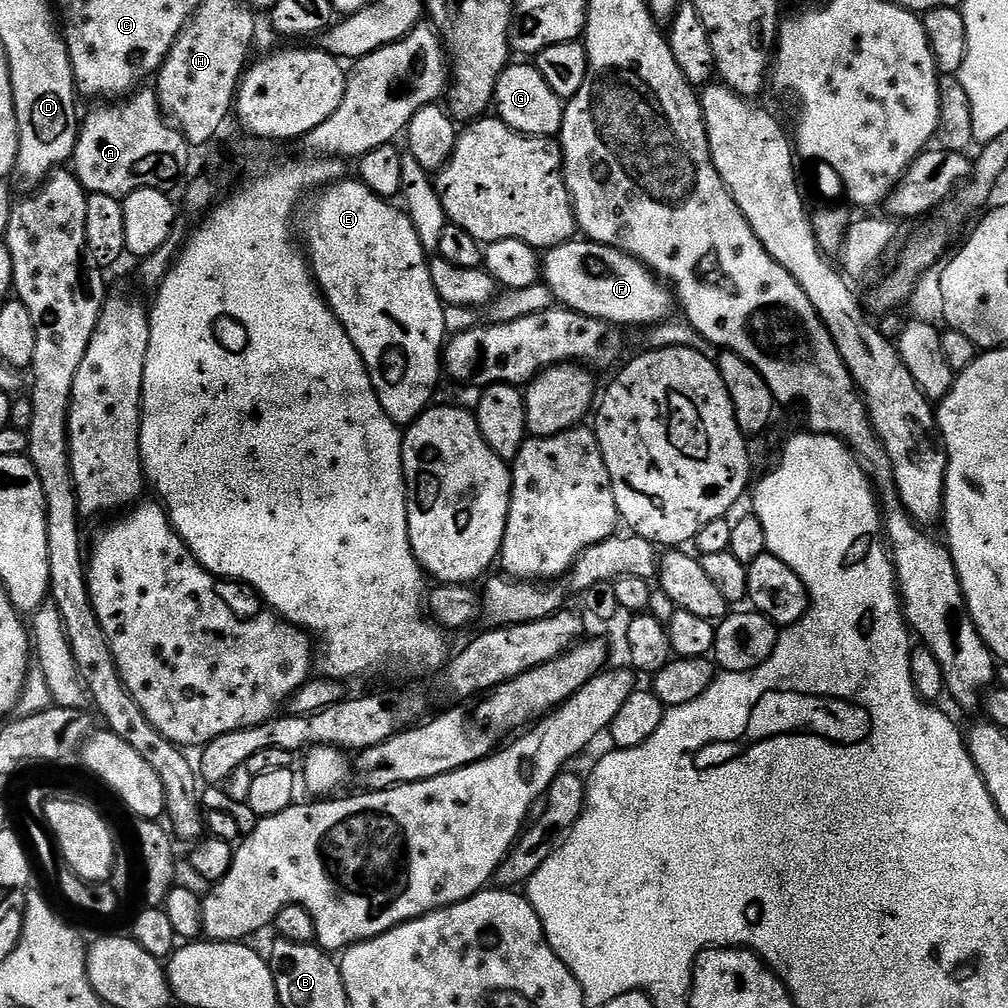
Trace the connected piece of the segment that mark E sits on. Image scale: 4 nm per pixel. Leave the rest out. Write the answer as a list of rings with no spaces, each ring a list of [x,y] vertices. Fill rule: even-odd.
[[[341,178],[335,184],[319,189],[307,201],[308,209],[307,204],[303,209],[302,244],[316,287],[364,360],[370,382],[378,394],[378,402],[382,402],[382,410],[386,410],[397,426],[407,426],[433,403],[436,383],[442,377],[446,305],[438,298],[438,290],[430,274],[429,253],[425,251],[408,213],[396,209],[392,205],[395,203],[385,197],[375,196],[359,179],[348,179]]]

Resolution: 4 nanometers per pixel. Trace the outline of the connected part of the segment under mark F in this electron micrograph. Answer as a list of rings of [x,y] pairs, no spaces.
[[[573,238],[559,244],[557,248],[547,249],[542,256],[542,280],[552,292],[553,301],[557,305],[572,312],[581,312],[584,316],[595,320],[604,320],[613,326],[658,325],[669,319],[668,311],[674,308],[673,293],[635,256],[627,256],[617,248],[605,244],[594,244],[587,238]]]

